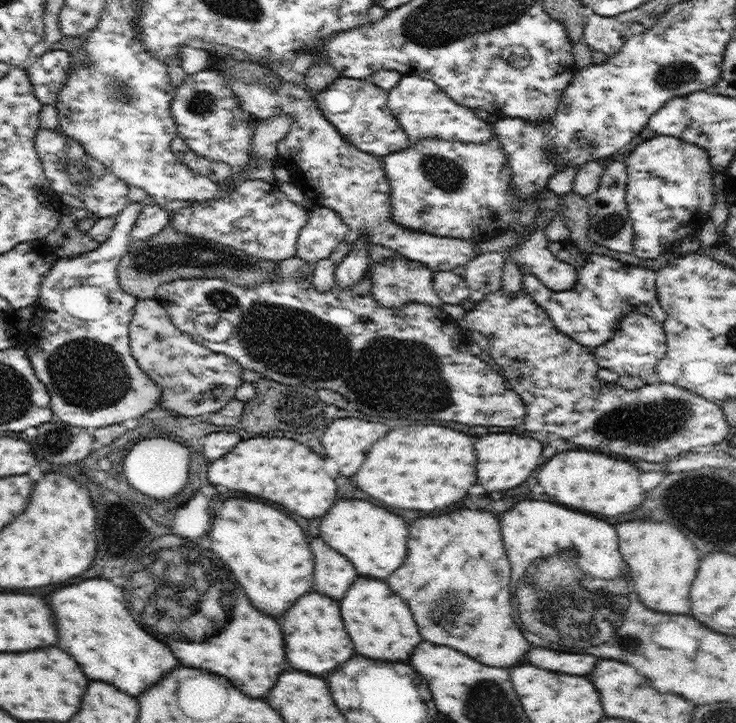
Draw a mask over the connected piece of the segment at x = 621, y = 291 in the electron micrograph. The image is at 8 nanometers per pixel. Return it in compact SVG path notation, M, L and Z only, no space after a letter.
M547 240L547 247L562 262L576 269L576 284L570 290L556 291L548 288L535 274L530 273L523 275L522 288L545 310L553 325L572 340L592 349L610 342L620 319L632 309L638 309L658 322L665 321L667 314L657 299L656 271L629 265L606 255L581 251L569 241L557 243Z

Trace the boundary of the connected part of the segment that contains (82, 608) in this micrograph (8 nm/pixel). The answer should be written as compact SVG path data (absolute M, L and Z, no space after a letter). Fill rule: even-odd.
M90 578L50 594L48 606L56 618L56 646L68 652L90 680L104 680L132 696L140 696L180 662L168 646L152 638L136 620L132 620L126 604L122 604L122 592L124 590L110 580Z

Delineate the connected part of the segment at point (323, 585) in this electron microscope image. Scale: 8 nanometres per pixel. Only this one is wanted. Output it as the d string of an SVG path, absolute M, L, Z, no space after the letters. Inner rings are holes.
M314 538L310 546L316 560L312 590L330 598L344 598L348 586L358 576L352 562L348 562L348 558L344 558L340 552L332 550L322 538Z

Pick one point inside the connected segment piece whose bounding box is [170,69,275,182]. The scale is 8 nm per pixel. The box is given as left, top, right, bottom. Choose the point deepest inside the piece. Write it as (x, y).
(207, 113)

